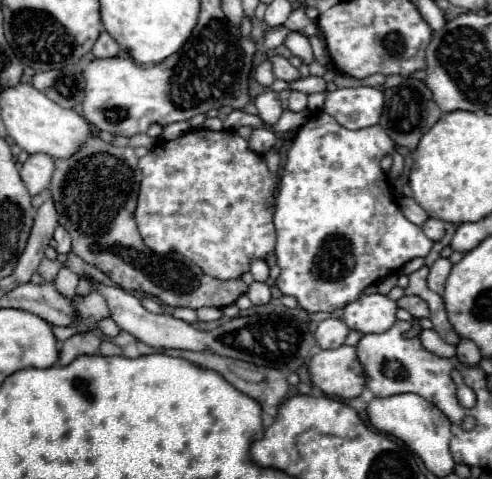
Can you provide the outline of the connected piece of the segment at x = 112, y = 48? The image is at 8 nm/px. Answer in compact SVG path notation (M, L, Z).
M100 32L94 48L92 48L92 54L96 58L112 58L112 56L118 56L120 52L120 46L116 44L116 40L108 34L108 32Z

